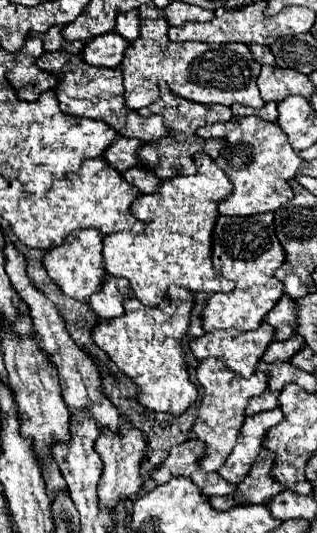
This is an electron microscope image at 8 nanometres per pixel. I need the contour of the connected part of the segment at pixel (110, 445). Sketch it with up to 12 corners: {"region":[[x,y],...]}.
{"region":[[121,416],[121,436],[97,438],[99,504],[113,516],[141,492],[145,436]]}

